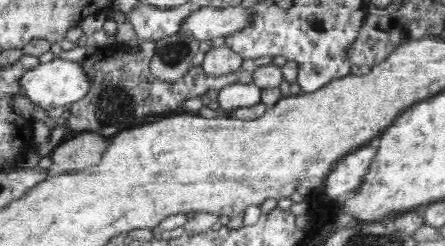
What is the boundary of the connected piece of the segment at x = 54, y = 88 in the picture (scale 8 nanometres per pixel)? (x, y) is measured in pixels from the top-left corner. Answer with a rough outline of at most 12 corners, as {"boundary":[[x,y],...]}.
{"boundary":[[53,58],[17,79],[37,109],[69,108],[89,91],[81,64]]}

